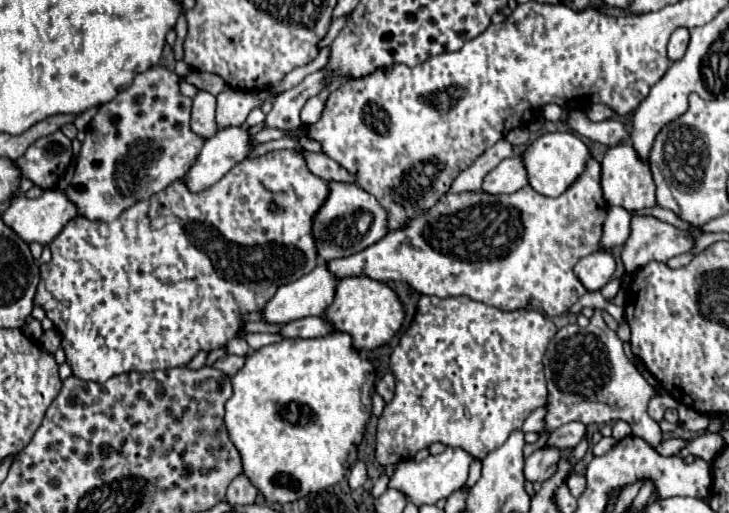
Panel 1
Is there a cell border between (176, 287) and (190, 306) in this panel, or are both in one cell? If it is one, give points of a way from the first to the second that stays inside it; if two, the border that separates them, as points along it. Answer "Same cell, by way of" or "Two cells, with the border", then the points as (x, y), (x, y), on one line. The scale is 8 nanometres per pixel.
Same cell, by way of (182, 298)

